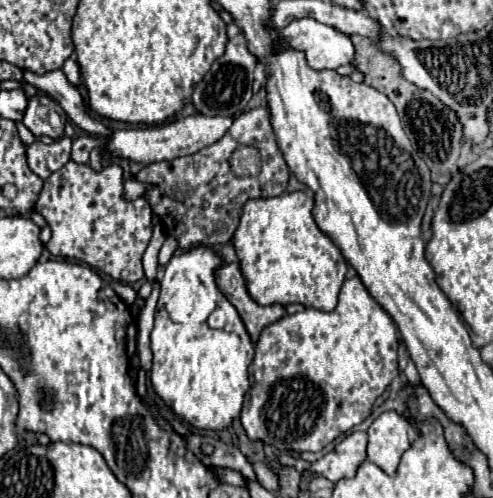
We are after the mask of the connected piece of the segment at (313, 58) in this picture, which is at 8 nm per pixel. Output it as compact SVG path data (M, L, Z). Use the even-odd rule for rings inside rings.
M296 19L282 29L282 39L290 47L306 53L308 65L316 71L338 69L354 57L350 35L318 23L316 19Z

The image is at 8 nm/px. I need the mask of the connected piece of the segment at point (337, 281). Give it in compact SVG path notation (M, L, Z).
M294 191L294 193L282 193L280 197L246 201L232 243L240 261L240 271L246 279L246 289L258 305L300 303L304 307L314 307L322 311L332 311L336 307L338 291L344 283L348 265L340 249L334 245L334 241L318 229L312 217L312 207L314 207L314 195L310 191Z

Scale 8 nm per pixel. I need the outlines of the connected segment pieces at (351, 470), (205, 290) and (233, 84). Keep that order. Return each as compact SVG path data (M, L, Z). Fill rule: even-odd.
M354 431L348 437L344 437L334 451L326 453L322 459L308 463L299 457L289 453L280 453L273 448L277 456L277 462L284 466L294 467L296 470L303 472L305 470L314 471L316 475L322 475L330 481L340 481L344 477L354 477L356 469L360 463L366 459L366 439L368 435L362 431Z
M204 245L190 251L176 251L160 281L160 299L150 335L154 355L150 369L152 389L180 419L200 431L226 429L240 415L244 395L250 387L248 367L254 359L254 345L240 321L240 315L236 313L236 307L216 287L214 273L222 263L222 257Z
M236 35L234 39L228 41L226 53L212 65L212 69L206 73L204 81L200 81L194 89L192 101L194 107L208 117L220 115L220 117L234 117L244 111L252 97L252 81L254 81L254 67L258 65L258 59L248 51L244 35ZM216 79L218 79L218 93L216 93Z

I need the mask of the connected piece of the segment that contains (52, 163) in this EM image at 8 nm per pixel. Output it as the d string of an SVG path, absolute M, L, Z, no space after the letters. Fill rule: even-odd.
M68 135L56 139L50 145L44 145L42 141L34 141L32 145L26 145L28 167L38 177L48 179L56 169L60 169L70 159L70 147L72 147L72 139Z

